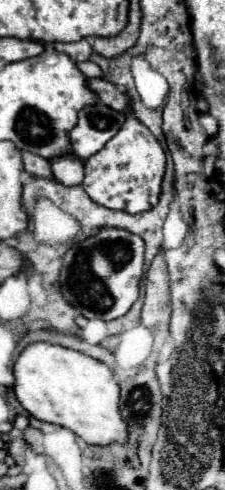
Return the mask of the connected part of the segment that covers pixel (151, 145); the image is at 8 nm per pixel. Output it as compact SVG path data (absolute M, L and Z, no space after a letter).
M127 116L119 134L113 136L101 152L93 154L83 162L85 166L83 190L93 202L109 210L123 210L129 214L147 212L155 208L159 202L165 160L167 160L165 150L157 142L157 138L149 132L149 128L145 128L139 120Z

